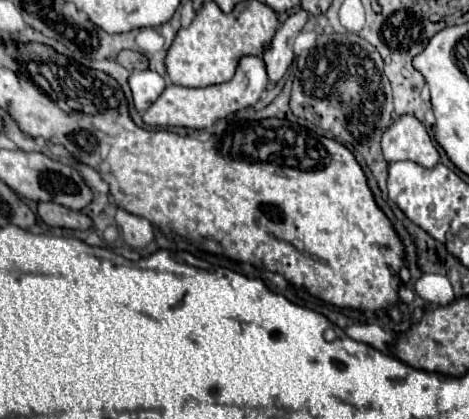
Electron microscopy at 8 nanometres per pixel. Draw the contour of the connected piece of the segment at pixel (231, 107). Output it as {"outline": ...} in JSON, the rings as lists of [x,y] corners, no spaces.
{"outline":[[[247,55],[239,61],[237,73],[231,81],[221,83],[221,85],[209,85],[203,89],[191,89],[191,87],[179,87],[171,85],[167,87],[159,99],[141,115],[147,125],[153,127],[189,127],[189,129],[207,129],[215,121],[237,113],[245,107],[251,107],[259,101],[261,93],[267,89],[267,73],[265,73],[265,63],[261,57]]]}

